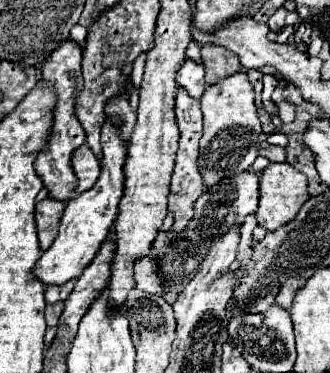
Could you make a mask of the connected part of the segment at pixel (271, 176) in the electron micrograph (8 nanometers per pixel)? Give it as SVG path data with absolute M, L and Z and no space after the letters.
M269 164L261 176L261 198L257 208L259 226L267 232L281 228L291 222L305 200L309 200L307 192L307 176L295 170L291 164Z

